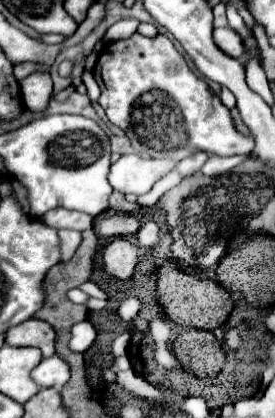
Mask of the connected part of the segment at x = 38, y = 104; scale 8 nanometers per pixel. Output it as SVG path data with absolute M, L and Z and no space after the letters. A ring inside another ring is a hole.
M33 71L21 81L21 99L27 109L43 111L53 95L51 75L45 71Z

